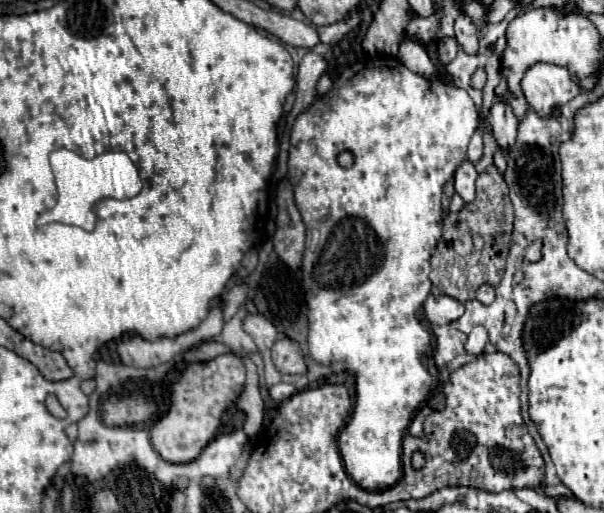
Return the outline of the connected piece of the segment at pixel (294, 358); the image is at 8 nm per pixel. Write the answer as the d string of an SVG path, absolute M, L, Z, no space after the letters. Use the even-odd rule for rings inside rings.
M289 338L275 342L273 362L285 374L305 374L305 370L307 370L301 346L297 342L291 342Z

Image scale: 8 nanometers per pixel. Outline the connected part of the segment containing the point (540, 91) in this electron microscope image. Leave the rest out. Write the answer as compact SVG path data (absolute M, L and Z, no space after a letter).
M535 64L523 76L523 94L529 102L529 108L549 116L553 108L567 104L581 90L571 80L571 74L555 64Z

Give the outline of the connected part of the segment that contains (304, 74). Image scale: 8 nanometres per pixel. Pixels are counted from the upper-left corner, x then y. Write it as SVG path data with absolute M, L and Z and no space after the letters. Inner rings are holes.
M311 50L303 56L297 72L297 98L289 116L299 116L317 96L315 86L321 74L327 70L327 60L319 54L311 54Z

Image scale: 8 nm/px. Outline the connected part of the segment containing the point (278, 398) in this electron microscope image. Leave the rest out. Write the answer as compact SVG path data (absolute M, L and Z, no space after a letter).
M279 382L279 384L275 384L275 386L269 388L269 394L271 394L271 398L273 398L275 402L283 402L283 400L287 400L289 396L295 394L295 386L289 384L289 382Z

